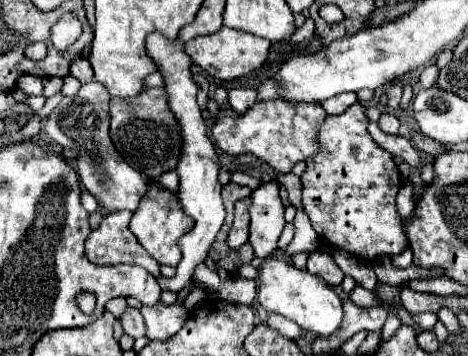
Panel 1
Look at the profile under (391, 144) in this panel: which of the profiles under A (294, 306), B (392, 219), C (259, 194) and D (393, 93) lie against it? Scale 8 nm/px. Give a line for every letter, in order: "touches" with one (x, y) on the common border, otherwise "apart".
A: apart
B: touches (375, 142)
C: apart
D: apart

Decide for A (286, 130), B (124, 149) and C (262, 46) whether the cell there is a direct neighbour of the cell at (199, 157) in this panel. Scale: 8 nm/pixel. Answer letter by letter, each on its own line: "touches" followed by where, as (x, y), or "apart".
A: touches (214, 142)
B: touches (177, 122)
C: touches (188, 54)

